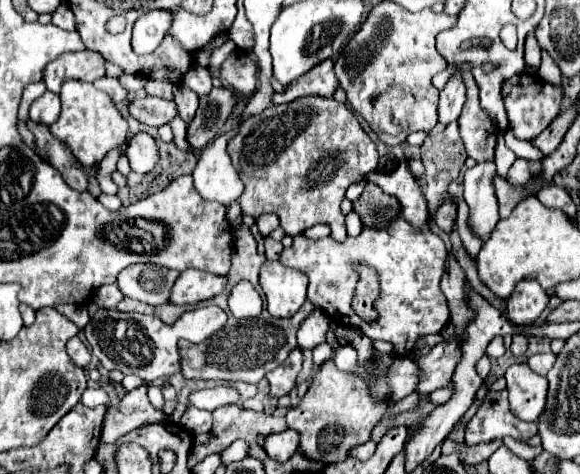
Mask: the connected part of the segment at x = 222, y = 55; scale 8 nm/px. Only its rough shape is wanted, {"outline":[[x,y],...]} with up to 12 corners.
{"outline":[[234,43],[212,49],[208,57],[208,67],[216,69],[234,49]]}

